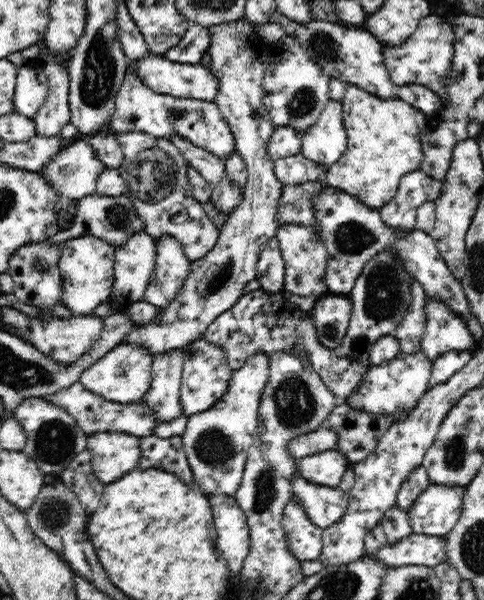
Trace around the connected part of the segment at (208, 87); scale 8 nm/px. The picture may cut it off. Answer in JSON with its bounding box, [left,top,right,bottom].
[130,53,218,102]

